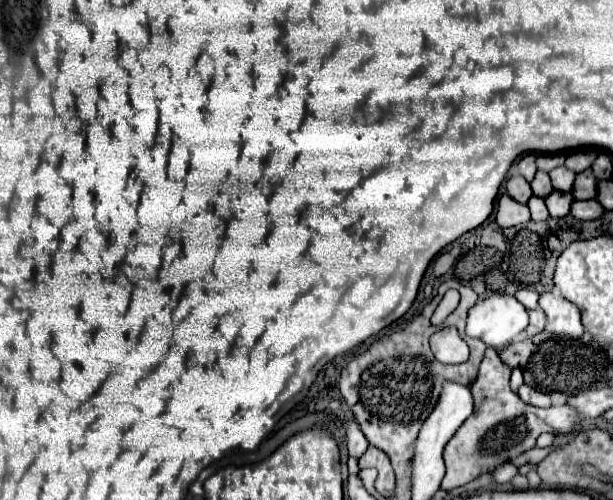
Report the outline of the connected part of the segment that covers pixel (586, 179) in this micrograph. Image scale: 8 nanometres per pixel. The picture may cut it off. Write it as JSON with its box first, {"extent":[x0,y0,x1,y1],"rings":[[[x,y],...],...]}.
{"extent":[573,168,597,200],"rings":[[[591,168],[577,174],[577,180],[573,184],[573,196],[575,200],[591,200],[597,196],[597,178]]]}

